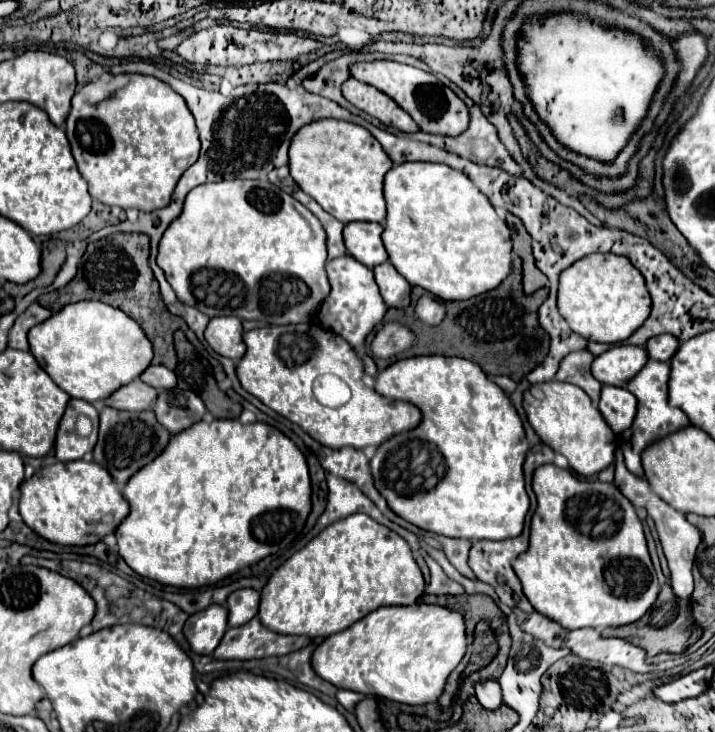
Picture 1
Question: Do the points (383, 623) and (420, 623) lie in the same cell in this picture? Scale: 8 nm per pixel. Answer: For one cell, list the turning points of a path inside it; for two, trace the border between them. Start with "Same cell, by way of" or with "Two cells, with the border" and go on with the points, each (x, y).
Same cell, by way of (402, 613)

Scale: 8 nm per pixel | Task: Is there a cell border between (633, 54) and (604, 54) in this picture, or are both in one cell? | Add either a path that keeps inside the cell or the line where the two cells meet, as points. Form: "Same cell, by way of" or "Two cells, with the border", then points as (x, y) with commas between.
Same cell, by way of (619, 55)

